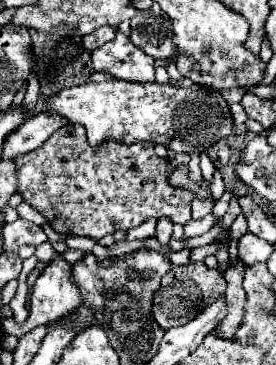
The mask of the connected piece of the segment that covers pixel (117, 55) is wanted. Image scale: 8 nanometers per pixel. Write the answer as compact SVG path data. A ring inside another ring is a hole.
M117 31L115 39L97 47L91 53L93 69L101 73L111 73L117 79L133 83L153 83L155 67L153 57L141 53L127 35Z

